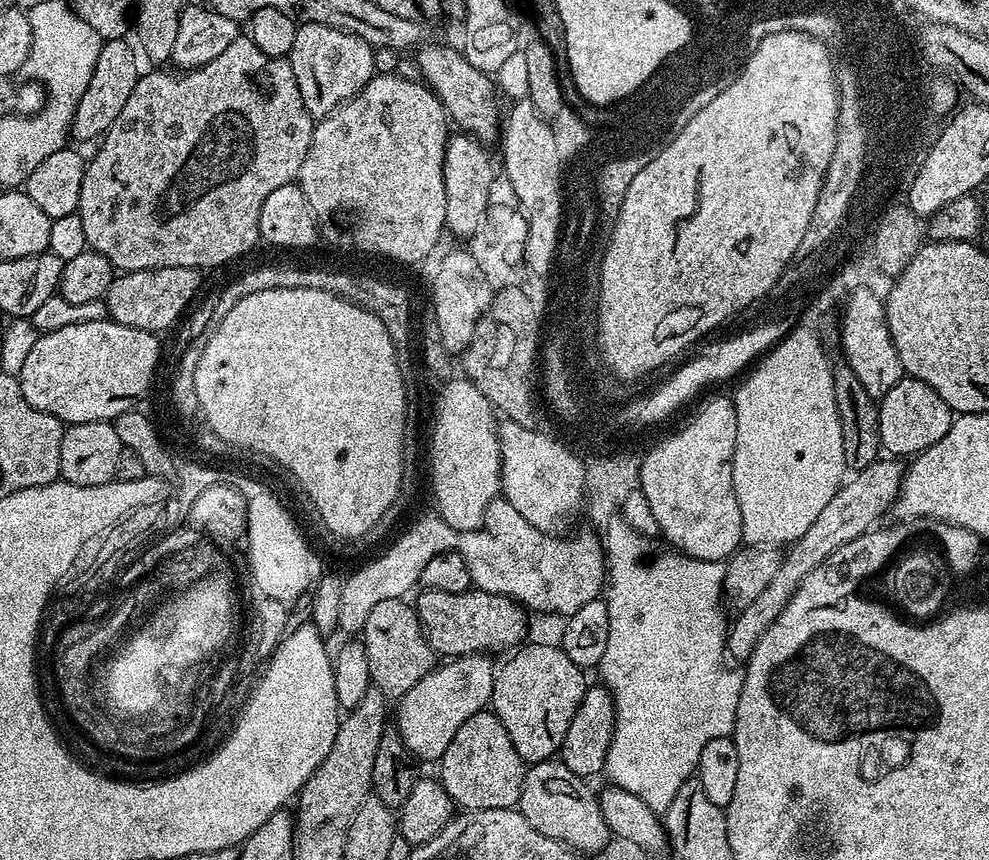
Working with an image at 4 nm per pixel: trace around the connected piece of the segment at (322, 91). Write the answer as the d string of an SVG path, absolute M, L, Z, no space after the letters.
M301 23L294 34L294 46L288 51L286 59L292 65L294 79L298 81L302 106L306 106L313 118L323 118L357 96L377 71L375 54L373 45L352 32L325 24Z

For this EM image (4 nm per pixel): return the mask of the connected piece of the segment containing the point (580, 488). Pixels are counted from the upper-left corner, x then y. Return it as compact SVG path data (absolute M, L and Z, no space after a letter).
M507 418L501 419L498 424L498 435L500 437L500 486L502 489L503 499L510 502L510 506L514 506L514 510L518 510L518 514L522 514L522 518L526 518L526 522L530 522L532 526L538 530L549 534L564 534L569 531L568 528L576 520L576 515L579 514L580 508L585 507L585 493L584 493L584 472L585 472L585 461L575 456L566 445L560 440L555 440L552 436L547 436L544 432L536 432L535 427L527 428L522 426L518 422L509 420Z

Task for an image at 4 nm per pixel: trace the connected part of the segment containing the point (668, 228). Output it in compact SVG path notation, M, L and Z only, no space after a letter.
M804 32L770 33L761 41L757 49L746 62L746 71L725 86L712 102L706 102L698 114L692 118L668 144L653 158L648 165L642 166L634 180L628 184L624 200L620 204L620 212L616 214L610 235L602 248L599 261L599 295L595 306L595 322L600 328L600 341L604 347L604 356L608 356L608 364L616 368L616 372L644 372L644 368L652 368L652 364L660 364L664 356L672 356L676 347L688 345L688 336L698 329L708 329L714 321L724 320L732 308L740 308L740 304L748 304L752 296L760 296L772 280L776 280L776 272L780 272L780 264L788 260L788 252L800 244L800 236L804 236L804 224L808 224L808 216L812 216L812 204L816 201L816 188L820 188L820 172L824 172L824 164L828 164L828 152L832 148L832 76L826 75L826 68L833 66L833 57L823 40L808 36Z

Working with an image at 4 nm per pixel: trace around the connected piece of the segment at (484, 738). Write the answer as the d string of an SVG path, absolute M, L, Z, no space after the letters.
M491 710L474 714L474 718L466 718L466 722L458 726L458 734L454 734L450 746L446 746L446 754L442 754L438 768L440 768L438 773L440 783L447 790L453 805L461 809L477 812L495 808L515 808L520 803L526 765L518 750L514 750L514 742L510 742L510 734L506 726L502 726L496 713Z

